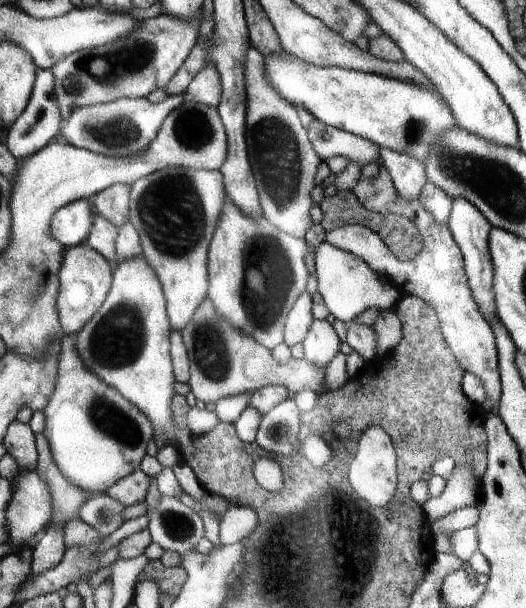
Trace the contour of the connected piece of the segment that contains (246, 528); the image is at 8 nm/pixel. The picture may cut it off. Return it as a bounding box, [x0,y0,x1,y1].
[220,505,258,544]

